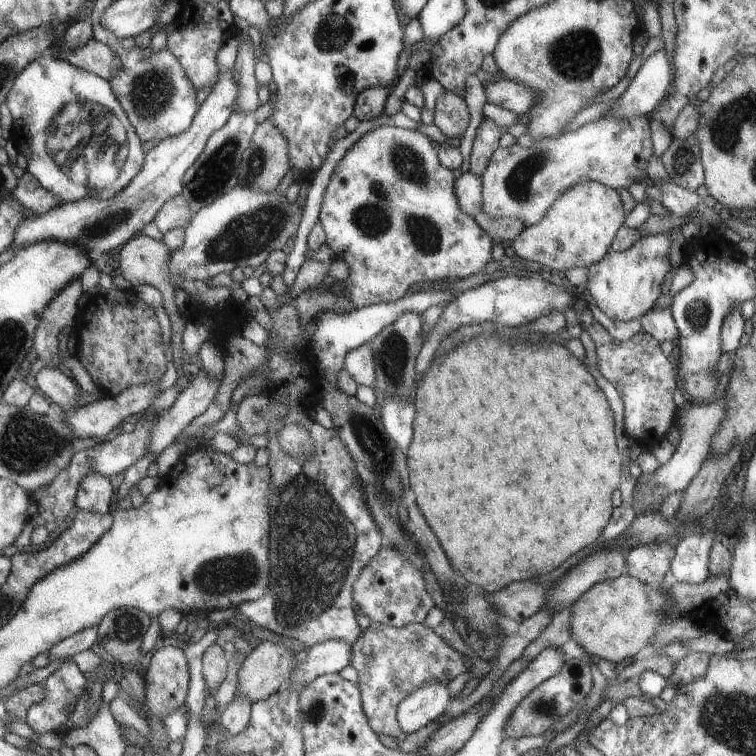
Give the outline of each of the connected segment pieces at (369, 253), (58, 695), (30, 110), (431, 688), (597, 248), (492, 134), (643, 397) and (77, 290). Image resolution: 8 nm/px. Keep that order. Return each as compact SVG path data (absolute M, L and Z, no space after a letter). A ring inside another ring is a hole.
M380 126L376 130L366 132L350 150L344 154L344 158L338 162L334 169L330 182L323 194L320 208L320 223L326 230L326 245L334 252L335 260L343 260L349 267L349 276L344 280L345 287L342 294L352 302L354 311L370 306L370 304L396 301L406 295L406 291L414 283L436 282L438 280L450 280L451 278L465 279L473 274L484 272L484 268L492 262L492 238L476 223L474 217L468 216L460 209L459 198L455 194L455 177L452 170L444 168L436 151L436 144L432 138L421 134L417 130L407 130L394 126Z
M64 658L60 668L50 675L46 684L46 696L40 704L32 704L28 710L27 723L36 734L58 732L71 714L64 708L72 702L78 703L84 694L87 677L78 664L69 658Z
M44 54L19 73L6 103L14 121L9 141L12 153L26 157L26 172L34 176L46 192L58 196L60 202L72 203L87 197L114 198L143 171L146 163L143 142L117 102L111 82L95 73Z
M432 678L428 683L420 684L420 688L398 707L400 728L404 728L406 735L419 731L444 714L451 700L448 684L444 684L444 680Z
M593 181L576 184L548 208L540 223L523 230L513 241L513 250L520 260L536 262L551 272L565 272L572 266L591 266L604 259L624 222L624 210L618 191Z
M487 117L482 119L476 132L472 156L470 156L470 172L482 176L490 163L491 155L499 148L500 126Z
M588 306L582 312L579 322L596 345L598 364L602 376L623 396L626 392L634 392L632 400L624 401L624 431L631 443L639 444L644 449L655 447L668 428L674 424L674 400L672 394L676 392L676 368L668 360L668 356L660 350L660 342L645 331L634 334L628 340L614 340L594 318ZM648 434L662 434L662 436L648 436Z
M75 279L48 304L35 339L35 351L44 362L61 367L58 336L64 327L73 328L76 325L80 308L78 301L83 295L82 282Z

